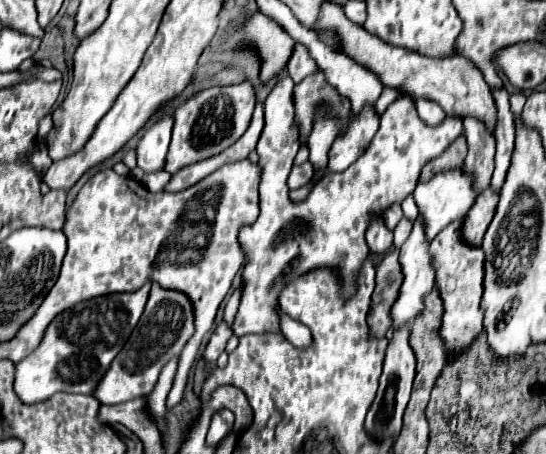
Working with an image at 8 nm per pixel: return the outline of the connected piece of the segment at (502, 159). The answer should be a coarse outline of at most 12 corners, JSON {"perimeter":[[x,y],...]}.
{"perimeter":[[492,90],[498,108],[496,170],[490,190],[502,190],[514,150],[508,92]]}

